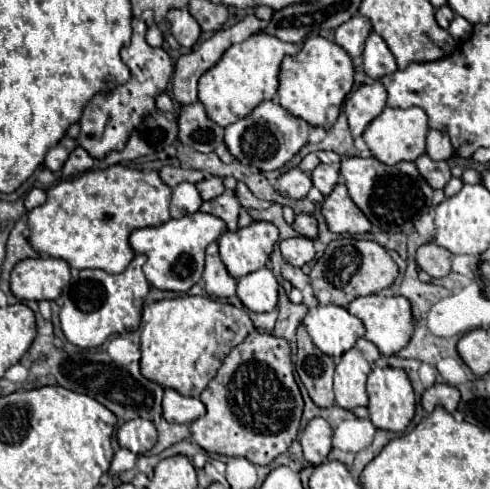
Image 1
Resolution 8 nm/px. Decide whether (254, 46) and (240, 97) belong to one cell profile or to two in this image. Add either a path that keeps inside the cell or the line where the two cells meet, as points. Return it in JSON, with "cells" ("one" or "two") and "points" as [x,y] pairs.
{"cells":"one","points":[[252,72]]}

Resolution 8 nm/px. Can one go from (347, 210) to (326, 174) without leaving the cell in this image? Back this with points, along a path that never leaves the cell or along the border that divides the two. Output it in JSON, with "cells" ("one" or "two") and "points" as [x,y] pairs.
{"cells":"two","points":[[324,196],[330,195],[333,192],[335,185],[337,185],[337,183],[341,181]]}

